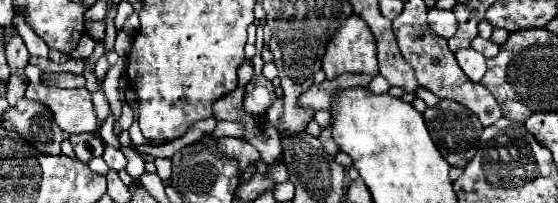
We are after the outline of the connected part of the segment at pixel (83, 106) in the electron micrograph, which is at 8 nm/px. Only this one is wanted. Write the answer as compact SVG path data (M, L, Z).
M32 64L26 66L26 78L30 80L26 96L48 106L64 132L82 134L98 130L98 116L92 104L92 96L86 88L64 90L56 86L46 86L40 80L40 70Z

